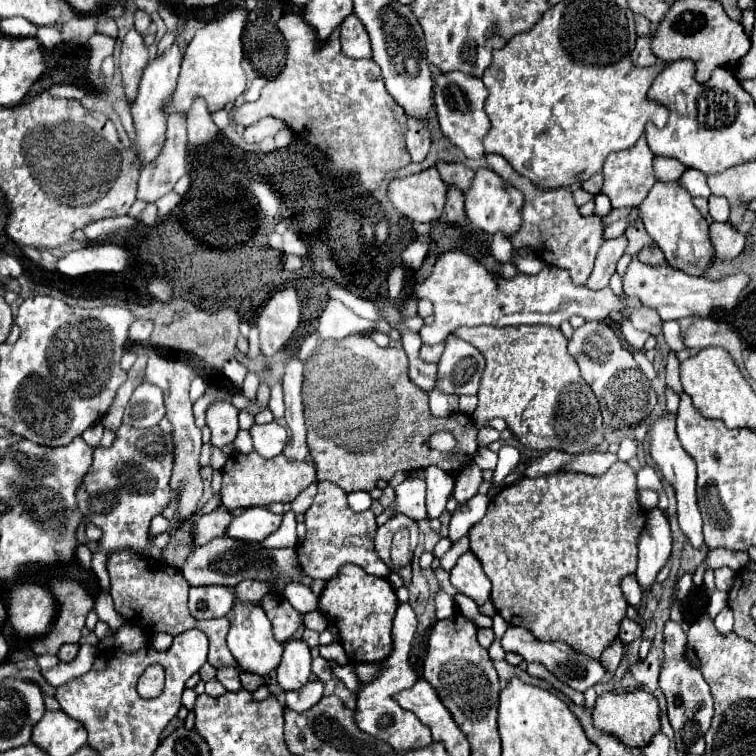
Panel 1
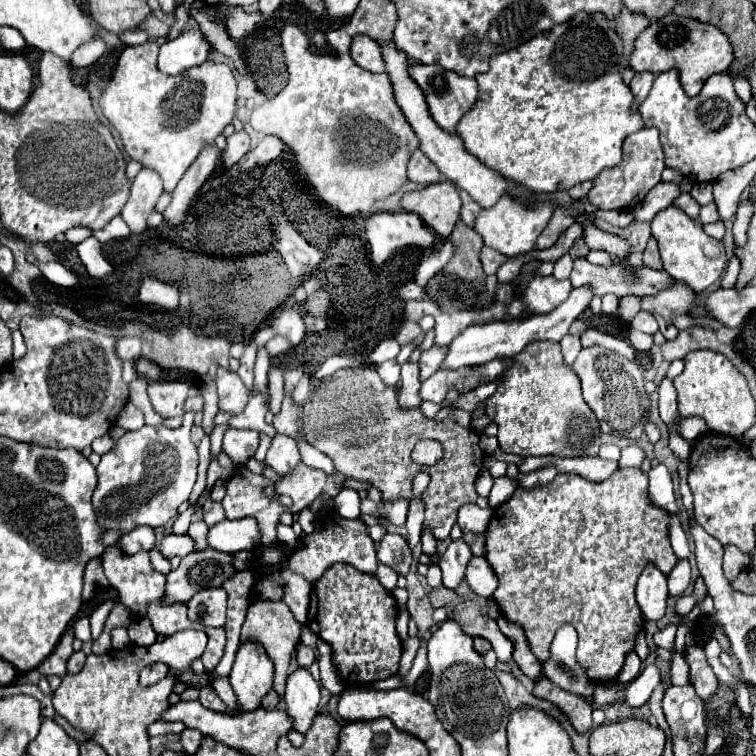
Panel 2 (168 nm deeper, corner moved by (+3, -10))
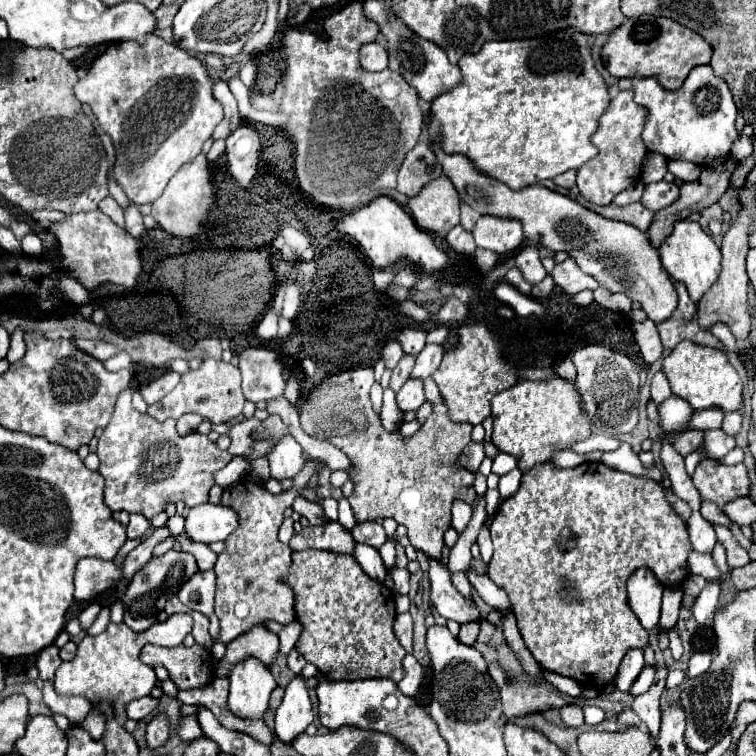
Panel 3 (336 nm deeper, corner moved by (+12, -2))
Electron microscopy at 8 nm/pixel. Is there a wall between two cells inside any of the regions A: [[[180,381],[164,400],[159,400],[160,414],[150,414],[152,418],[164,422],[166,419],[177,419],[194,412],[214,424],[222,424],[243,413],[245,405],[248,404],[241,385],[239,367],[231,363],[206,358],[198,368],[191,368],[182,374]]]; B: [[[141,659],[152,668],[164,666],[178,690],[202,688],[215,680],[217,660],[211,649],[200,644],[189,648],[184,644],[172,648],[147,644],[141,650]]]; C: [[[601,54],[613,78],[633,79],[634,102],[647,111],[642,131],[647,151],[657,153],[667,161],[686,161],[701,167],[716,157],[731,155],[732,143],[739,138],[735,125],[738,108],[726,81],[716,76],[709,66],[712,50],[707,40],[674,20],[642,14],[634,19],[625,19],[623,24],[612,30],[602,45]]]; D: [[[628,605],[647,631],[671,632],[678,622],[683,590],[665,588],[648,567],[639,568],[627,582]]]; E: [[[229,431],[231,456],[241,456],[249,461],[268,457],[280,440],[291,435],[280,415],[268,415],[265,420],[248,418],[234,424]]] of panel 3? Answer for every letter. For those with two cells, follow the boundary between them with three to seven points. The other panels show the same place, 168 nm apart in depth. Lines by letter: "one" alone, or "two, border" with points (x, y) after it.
A: one
B: one
C: two, border (708, 65), (696, 65), (675, 89), (666, 89), (652, 76), (632, 78)
D: two, border (665, 588), (662, 593), (660, 615), (656, 629)
E: one

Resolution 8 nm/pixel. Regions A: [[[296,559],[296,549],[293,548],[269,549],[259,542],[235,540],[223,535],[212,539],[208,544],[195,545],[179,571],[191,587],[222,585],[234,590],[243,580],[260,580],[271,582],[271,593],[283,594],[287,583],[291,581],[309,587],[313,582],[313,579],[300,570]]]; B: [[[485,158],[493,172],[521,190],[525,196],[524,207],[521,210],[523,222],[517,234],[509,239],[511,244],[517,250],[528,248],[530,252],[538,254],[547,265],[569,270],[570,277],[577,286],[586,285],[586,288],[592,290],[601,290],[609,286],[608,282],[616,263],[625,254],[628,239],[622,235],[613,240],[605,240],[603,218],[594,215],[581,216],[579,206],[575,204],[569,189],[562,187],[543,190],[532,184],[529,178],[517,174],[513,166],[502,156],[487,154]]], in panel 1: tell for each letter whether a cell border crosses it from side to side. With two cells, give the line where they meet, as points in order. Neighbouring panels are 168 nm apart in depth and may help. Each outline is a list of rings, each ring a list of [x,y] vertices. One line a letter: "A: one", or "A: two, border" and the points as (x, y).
A: one
B: two, border (605, 241), (597, 249), (593, 268), (585, 284)

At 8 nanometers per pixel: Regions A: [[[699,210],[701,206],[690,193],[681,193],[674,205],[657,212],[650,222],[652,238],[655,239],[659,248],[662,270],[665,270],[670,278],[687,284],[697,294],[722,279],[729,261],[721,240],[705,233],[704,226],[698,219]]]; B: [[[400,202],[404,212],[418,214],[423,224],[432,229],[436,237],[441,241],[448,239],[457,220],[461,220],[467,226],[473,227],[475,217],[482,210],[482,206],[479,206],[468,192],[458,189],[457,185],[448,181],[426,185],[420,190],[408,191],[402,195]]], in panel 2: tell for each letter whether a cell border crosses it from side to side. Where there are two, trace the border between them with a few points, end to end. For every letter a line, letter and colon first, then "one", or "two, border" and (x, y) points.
A: two, border (673, 205), (676, 205), (688, 215), (697, 219)
B: two, border (458, 189), (457, 193), (461, 203), (459, 210), (460, 219)

